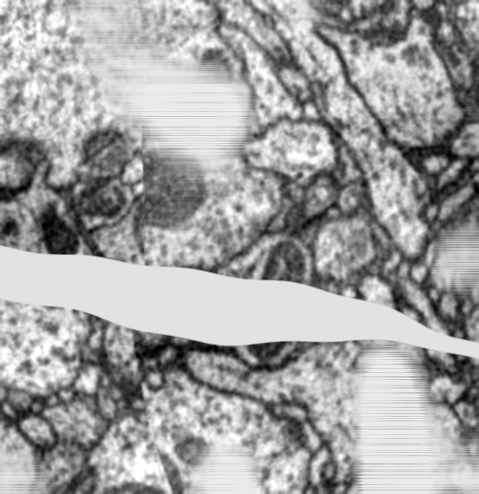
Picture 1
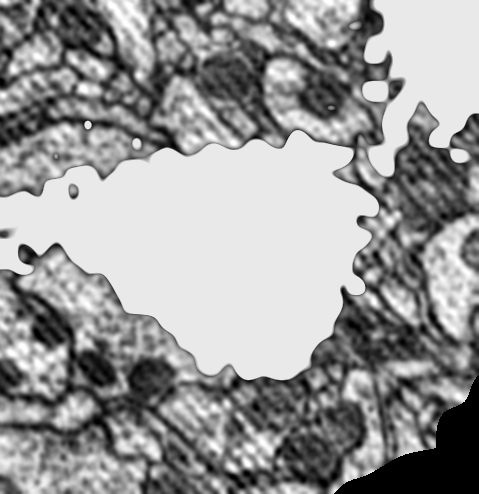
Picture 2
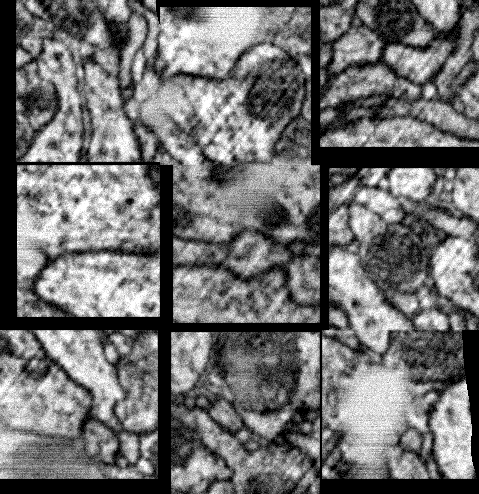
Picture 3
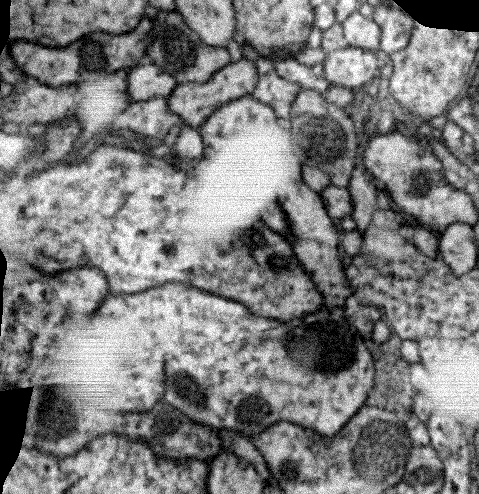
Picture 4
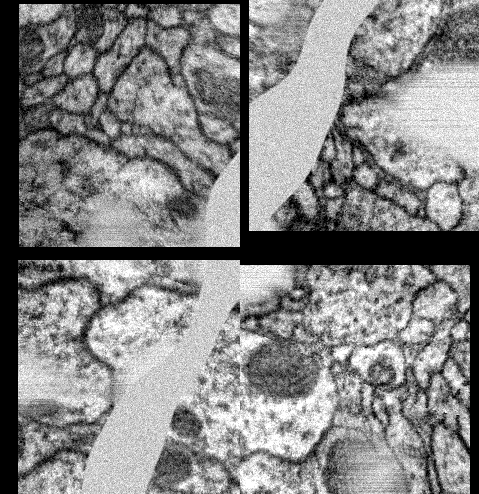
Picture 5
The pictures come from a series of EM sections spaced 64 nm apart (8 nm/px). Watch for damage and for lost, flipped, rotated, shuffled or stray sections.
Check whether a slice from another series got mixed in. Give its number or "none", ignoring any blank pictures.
1

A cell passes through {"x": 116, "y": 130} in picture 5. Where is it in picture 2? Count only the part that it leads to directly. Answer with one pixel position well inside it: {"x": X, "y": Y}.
{"x": 85, "y": 89}

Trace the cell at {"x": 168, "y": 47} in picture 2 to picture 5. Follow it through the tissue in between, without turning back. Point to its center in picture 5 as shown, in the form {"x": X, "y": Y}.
{"x": 168, "y": 43}

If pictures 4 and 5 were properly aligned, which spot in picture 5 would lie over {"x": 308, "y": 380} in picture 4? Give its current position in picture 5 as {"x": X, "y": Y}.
{"x": 274, "y": 408}

